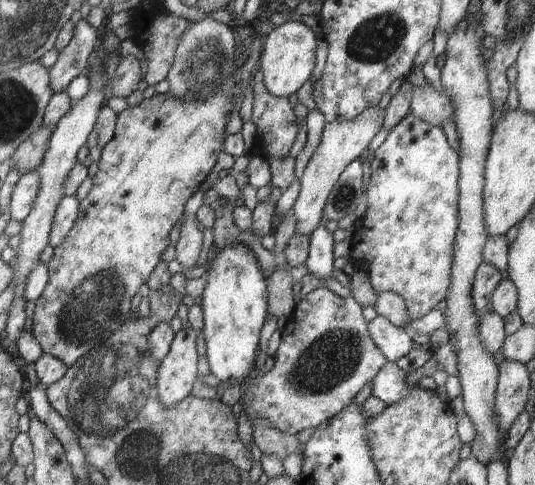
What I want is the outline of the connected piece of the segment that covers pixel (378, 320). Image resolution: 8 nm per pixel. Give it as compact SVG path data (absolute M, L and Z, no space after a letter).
M376 316L368 324L372 341L380 348L388 362L395 362L412 349L412 331L396 327L384 316Z

